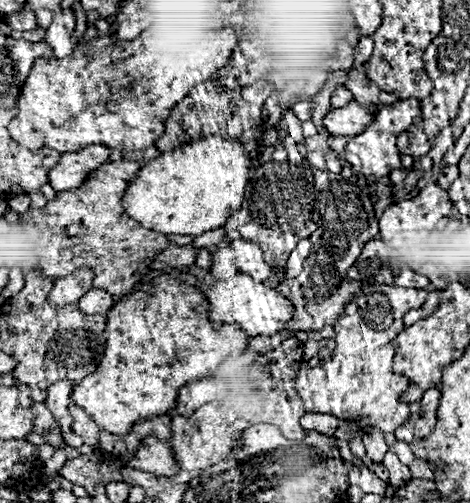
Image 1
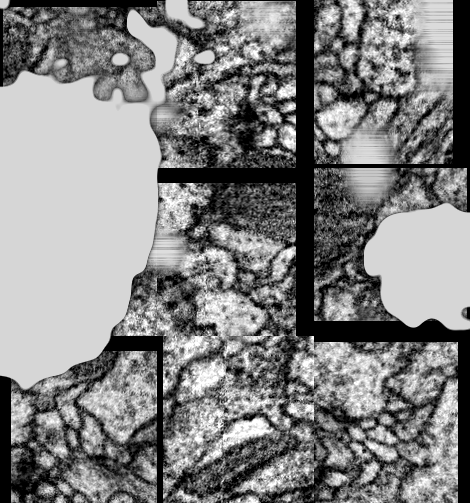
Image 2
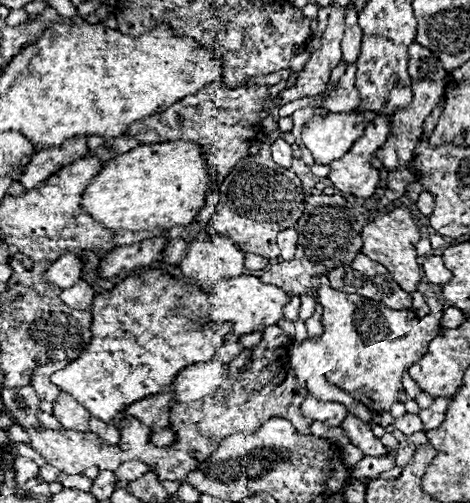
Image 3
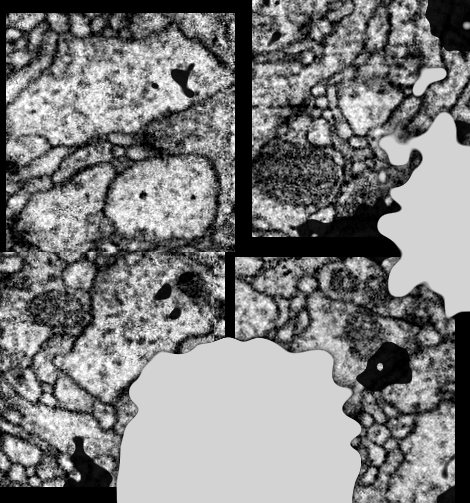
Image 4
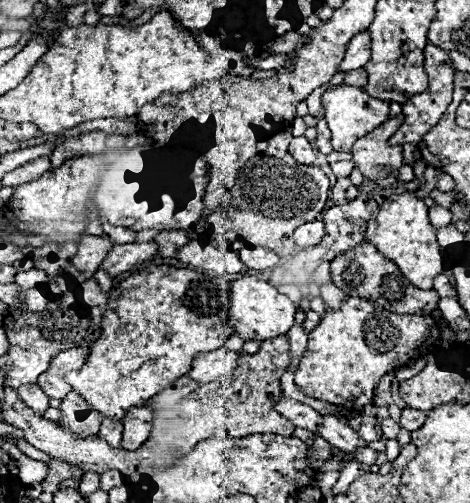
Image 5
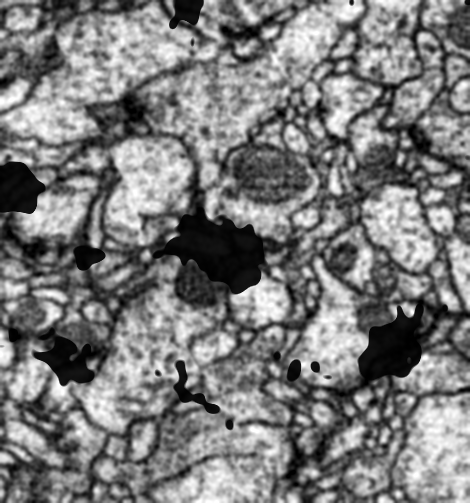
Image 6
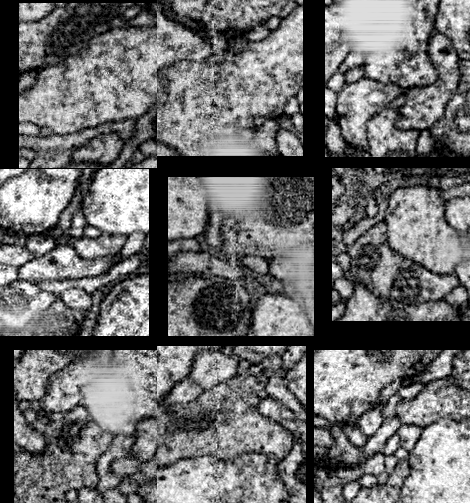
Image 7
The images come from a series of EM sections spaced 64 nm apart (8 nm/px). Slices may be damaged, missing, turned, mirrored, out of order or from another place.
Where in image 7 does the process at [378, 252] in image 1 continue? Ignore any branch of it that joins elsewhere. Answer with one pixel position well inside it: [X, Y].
[386, 274]

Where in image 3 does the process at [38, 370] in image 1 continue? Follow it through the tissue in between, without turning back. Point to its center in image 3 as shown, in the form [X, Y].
[32, 322]

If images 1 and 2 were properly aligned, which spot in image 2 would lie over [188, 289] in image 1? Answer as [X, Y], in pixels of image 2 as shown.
[164, 290]

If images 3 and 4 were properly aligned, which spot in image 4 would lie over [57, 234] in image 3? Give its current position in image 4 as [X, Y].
[82, 235]

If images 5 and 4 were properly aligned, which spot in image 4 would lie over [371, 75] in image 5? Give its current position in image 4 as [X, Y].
[388, 60]

